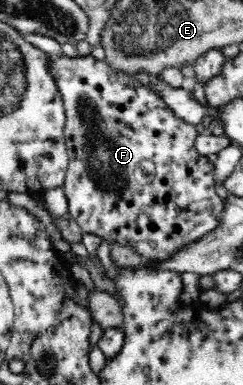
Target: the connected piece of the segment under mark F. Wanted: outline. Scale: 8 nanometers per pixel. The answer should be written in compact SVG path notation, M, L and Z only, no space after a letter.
M91 54L77 57L59 55L51 58L49 66L51 66L51 72L53 72L53 76L58 82L57 85L60 87L66 111L64 140L66 141L69 161L62 188L68 201L68 213L78 223L82 234L92 234L100 237L103 242L109 242L110 244L129 245L129 247L135 249L135 253L139 253L144 262L163 263L163 261L173 259L179 251L183 251L185 247L199 241L201 237L215 232L222 225L221 213L225 211L225 202L217 195L215 189L213 164L209 163L207 156L202 156L195 147L194 143L198 131L194 125L179 119L161 98L155 96L155 92L137 84L127 72L111 68L111 64L105 59L97 60Z

